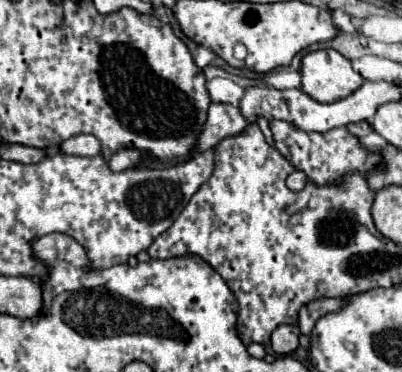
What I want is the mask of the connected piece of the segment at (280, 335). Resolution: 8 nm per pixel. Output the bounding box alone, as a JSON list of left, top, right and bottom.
[272,325,300,355]

